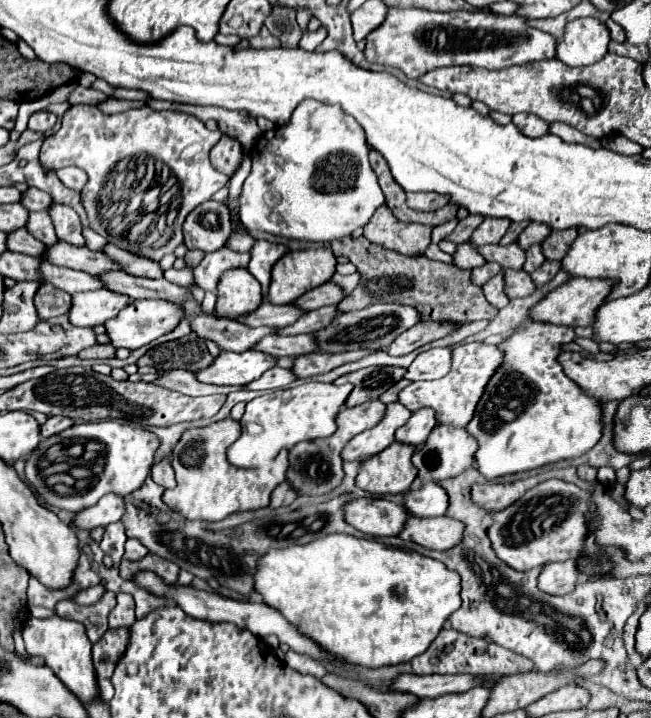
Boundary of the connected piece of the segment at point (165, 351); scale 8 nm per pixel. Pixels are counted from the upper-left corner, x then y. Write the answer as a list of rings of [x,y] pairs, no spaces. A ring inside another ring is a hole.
[[[192,332],[186,342],[174,340],[174,342],[166,342],[166,346],[160,344],[156,348],[150,348],[138,360],[138,366],[154,366],[156,370],[182,368],[196,374],[208,368],[212,362],[214,358],[210,356],[204,340],[200,340],[196,332]]]

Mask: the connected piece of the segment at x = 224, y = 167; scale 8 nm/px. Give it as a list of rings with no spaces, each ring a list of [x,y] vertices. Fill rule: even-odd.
[[[222,134],[220,142],[210,150],[210,162],[226,176],[232,176],[242,160],[242,144],[228,134]]]

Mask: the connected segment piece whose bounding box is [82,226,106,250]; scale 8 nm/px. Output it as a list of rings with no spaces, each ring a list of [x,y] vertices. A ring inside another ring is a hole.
[[[88,226],[82,230],[82,234],[84,234],[84,238],[86,238],[86,246],[90,248],[90,250],[100,250],[104,244],[106,244],[106,240],[102,240],[102,236],[98,236],[94,230],[90,230]]]

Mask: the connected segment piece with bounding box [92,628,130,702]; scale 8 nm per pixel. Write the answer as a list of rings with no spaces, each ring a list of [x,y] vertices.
[[[114,628],[108,630],[100,642],[94,644],[92,656],[94,656],[94,666],[98,672],[98,688],[102,692],[102,700],[110,702],[114,696],[114,686],[112,686],[112,674],[122,658],[122,652],[126,650],[126,644],[130,640],[130,628]]]

